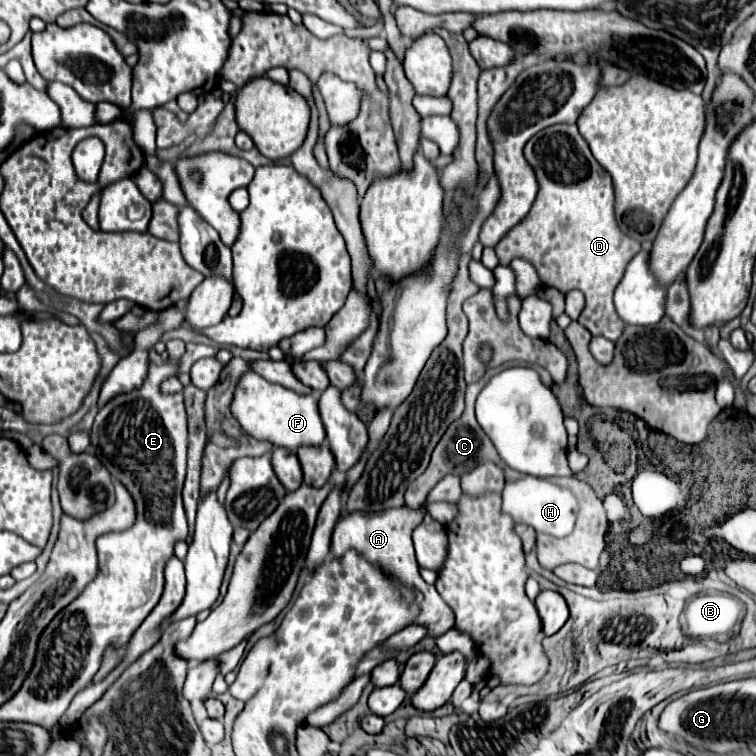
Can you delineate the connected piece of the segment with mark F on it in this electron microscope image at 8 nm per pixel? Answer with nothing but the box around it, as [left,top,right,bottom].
[231,371,325,451]

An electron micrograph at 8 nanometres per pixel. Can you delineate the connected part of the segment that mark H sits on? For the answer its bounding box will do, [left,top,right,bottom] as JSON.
[501,477,577,537]

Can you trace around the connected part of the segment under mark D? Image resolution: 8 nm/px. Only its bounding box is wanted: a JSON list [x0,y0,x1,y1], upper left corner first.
[493,125,641,341]

